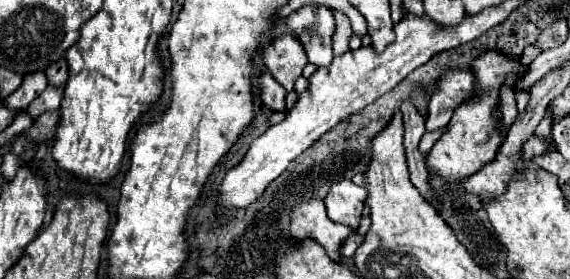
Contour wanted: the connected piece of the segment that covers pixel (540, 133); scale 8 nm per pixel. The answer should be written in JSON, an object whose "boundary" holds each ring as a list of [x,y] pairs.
{"boundary":[[[547,111],[547,115],[545,115],[545,119],[537,125],[537,129],[535,129],[535,133],[533,133],[535,137],[539,137],[539,139],[543,139],[543,141],[549,141],[549,143],[553,143],[553,137],[551,137],[551,121],[549,121],[549,111]]]}

